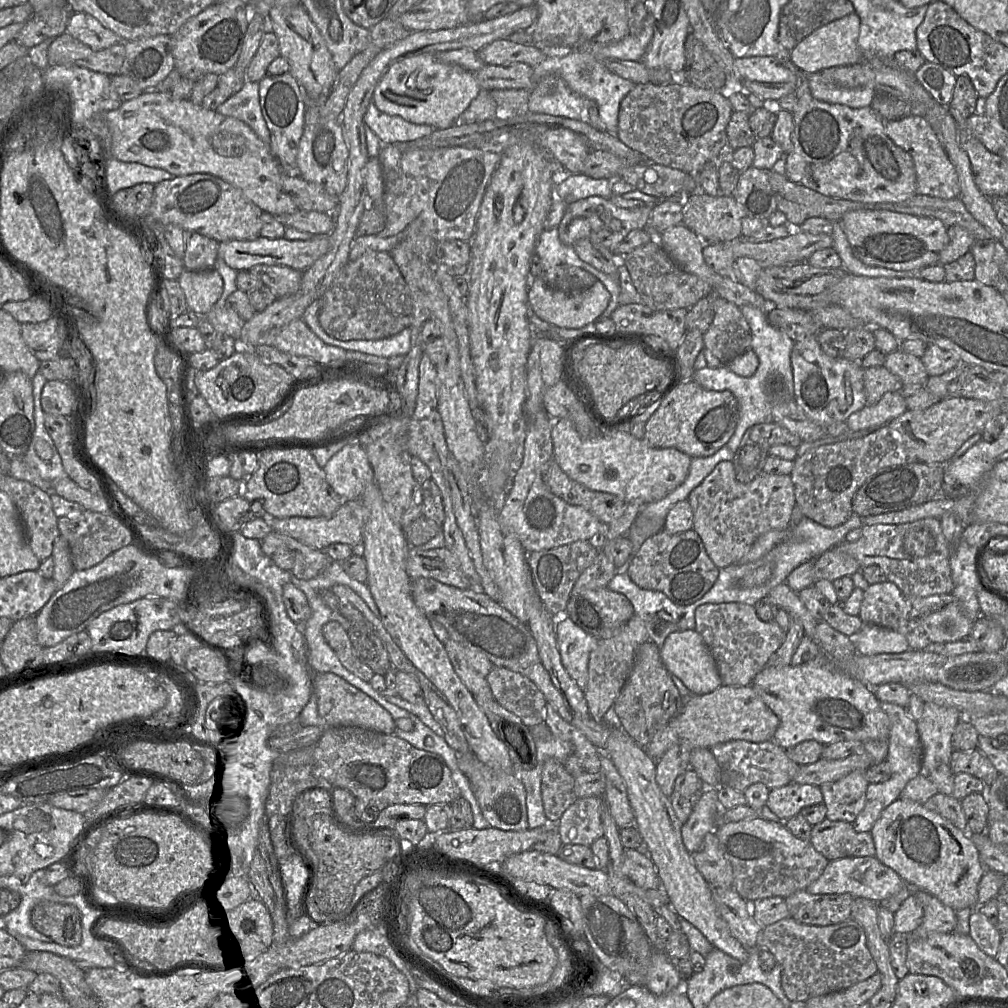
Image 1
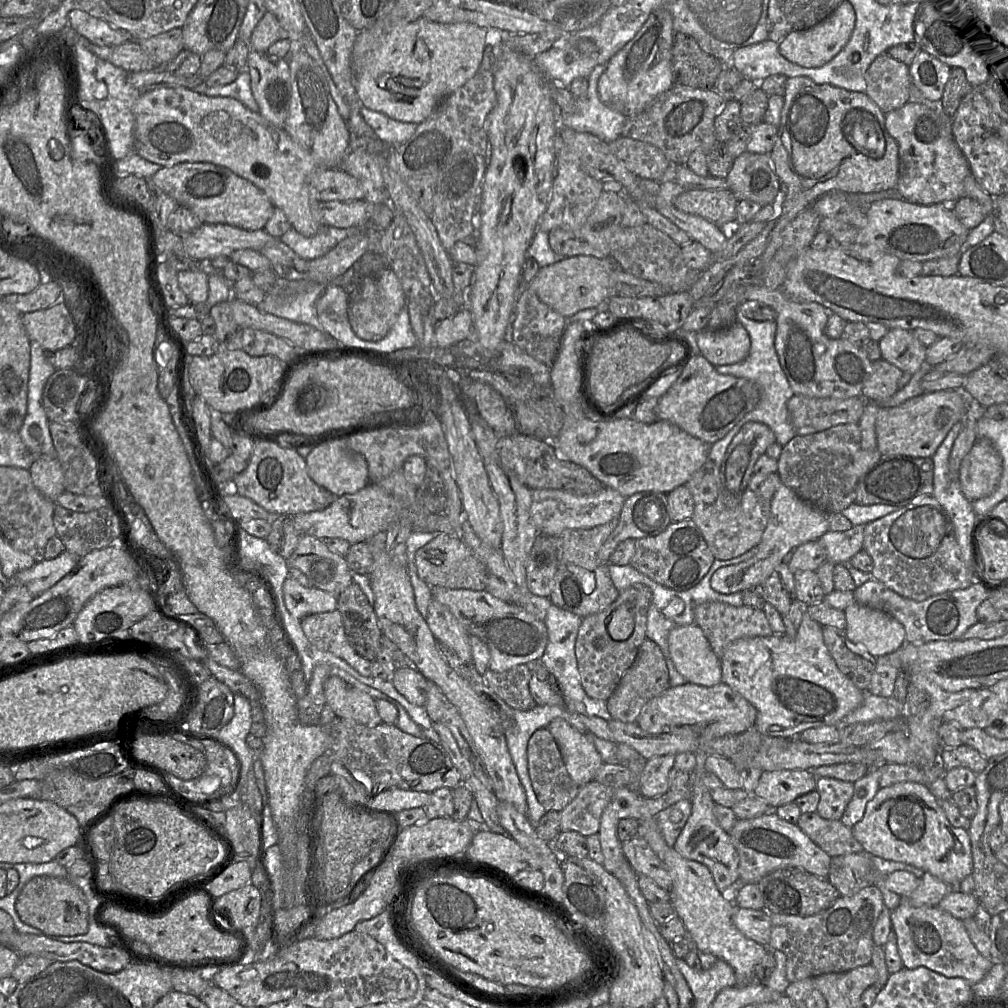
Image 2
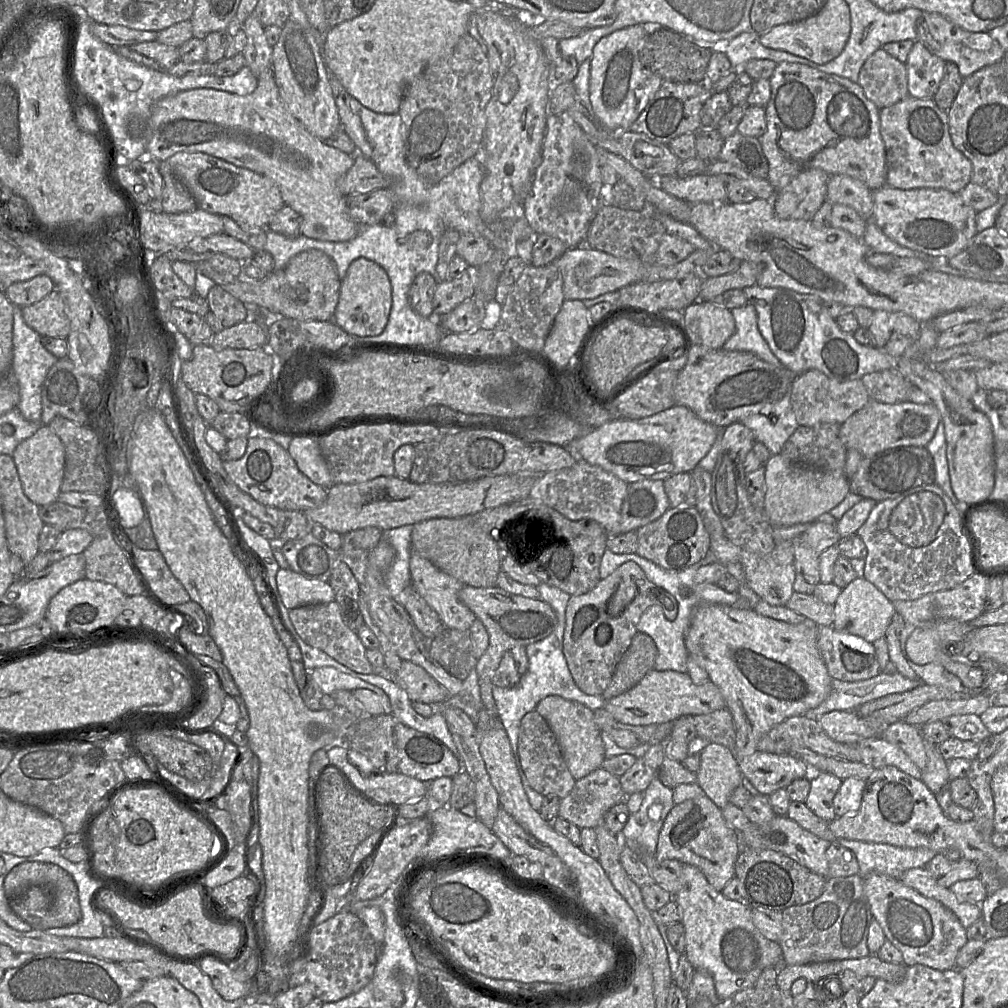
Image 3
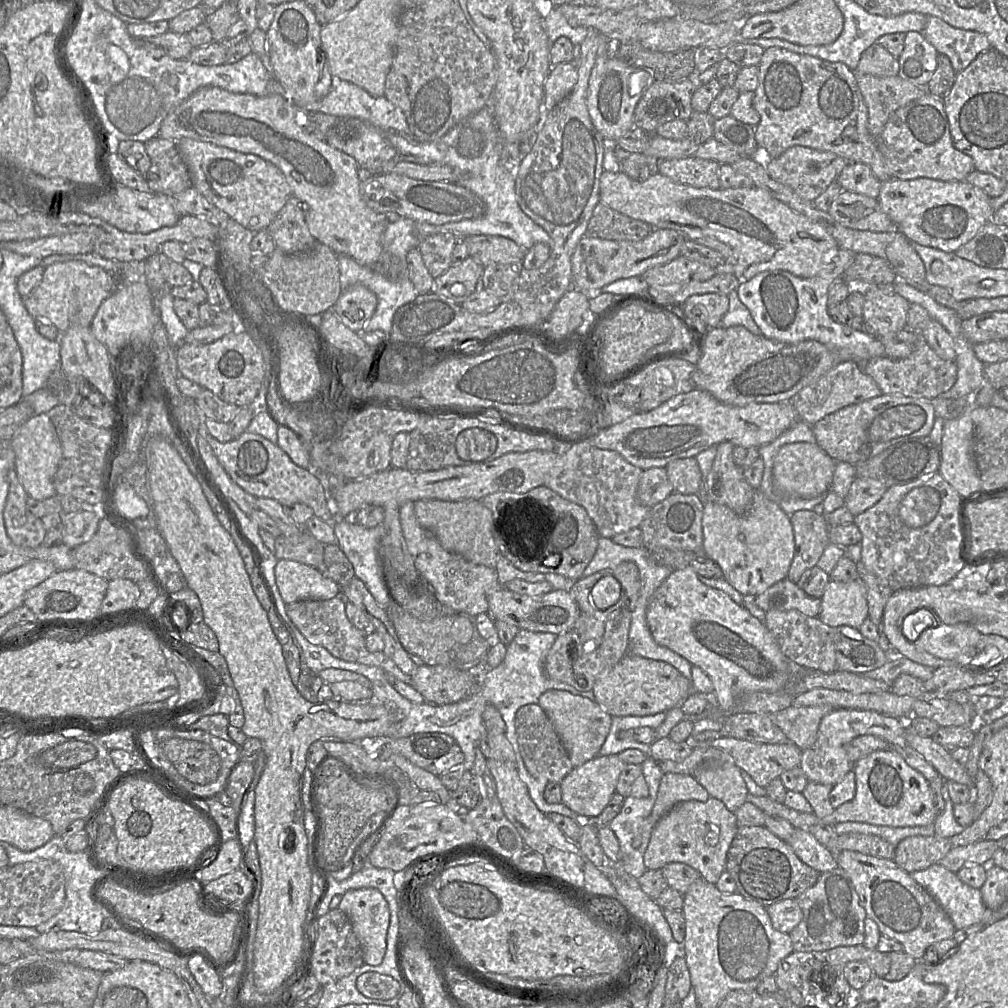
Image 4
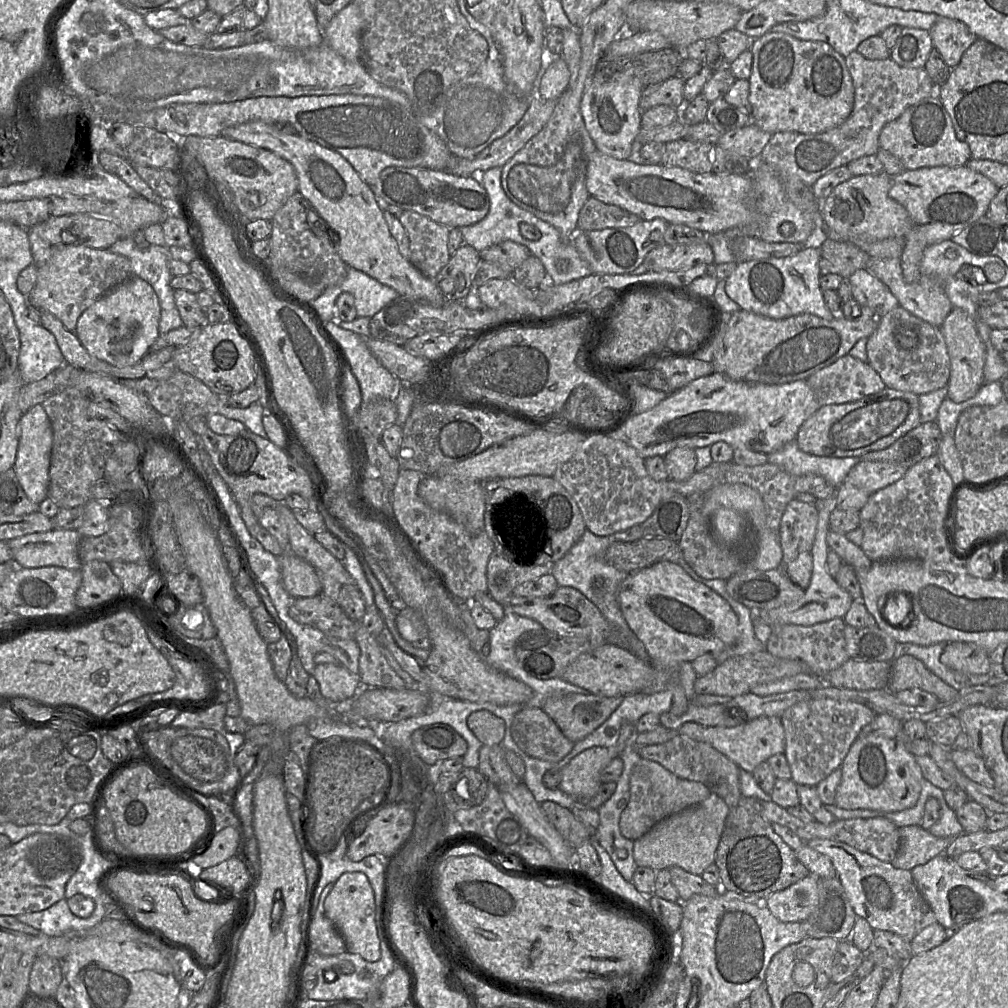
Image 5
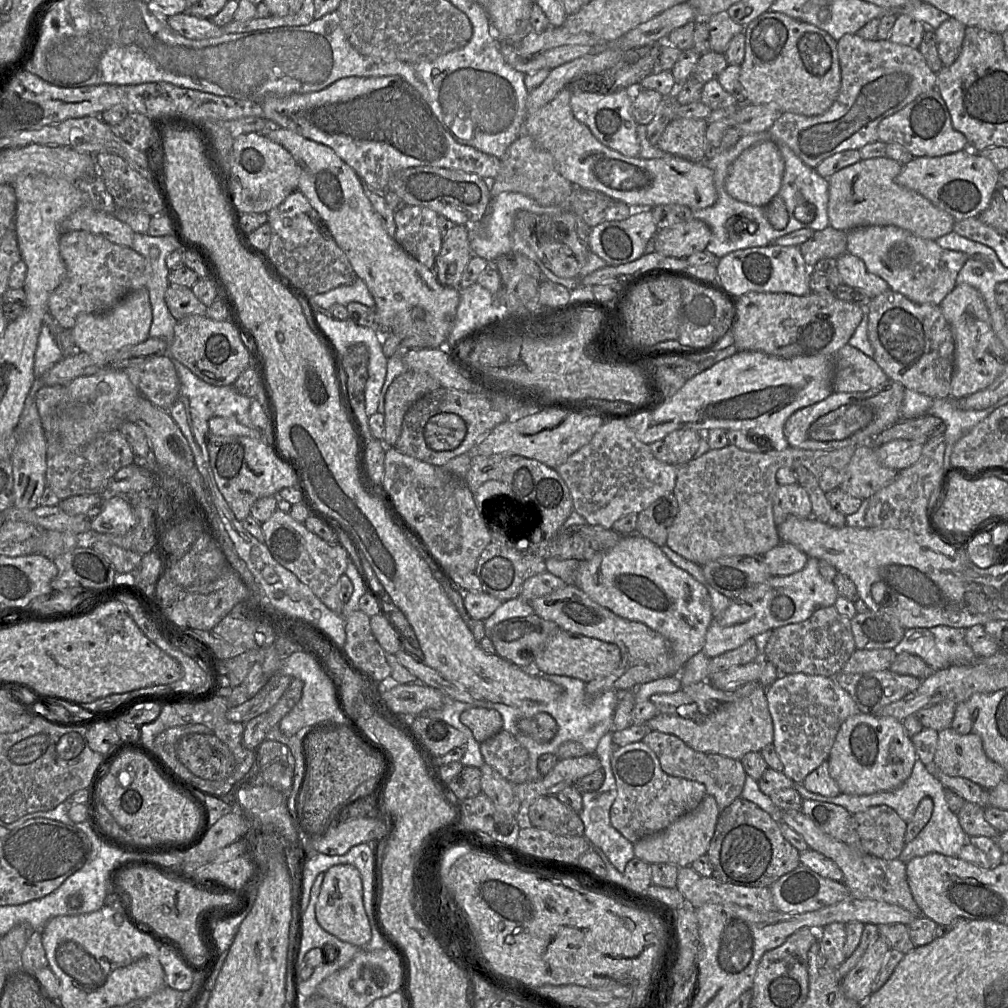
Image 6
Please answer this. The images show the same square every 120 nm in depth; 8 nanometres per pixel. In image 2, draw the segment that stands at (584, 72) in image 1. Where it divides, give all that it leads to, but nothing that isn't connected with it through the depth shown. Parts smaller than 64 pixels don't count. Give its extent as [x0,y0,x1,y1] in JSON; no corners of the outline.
[560,65,625,144]

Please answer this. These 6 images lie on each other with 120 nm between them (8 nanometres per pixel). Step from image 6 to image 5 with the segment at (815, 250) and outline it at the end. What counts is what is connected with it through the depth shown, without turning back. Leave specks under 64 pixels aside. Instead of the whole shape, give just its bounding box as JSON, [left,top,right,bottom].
[819,237,870,279]

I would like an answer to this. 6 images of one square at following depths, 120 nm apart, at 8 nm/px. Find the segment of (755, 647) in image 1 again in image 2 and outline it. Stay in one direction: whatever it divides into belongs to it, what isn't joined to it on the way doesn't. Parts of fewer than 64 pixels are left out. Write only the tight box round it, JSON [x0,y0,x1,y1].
[694,602,774,658]

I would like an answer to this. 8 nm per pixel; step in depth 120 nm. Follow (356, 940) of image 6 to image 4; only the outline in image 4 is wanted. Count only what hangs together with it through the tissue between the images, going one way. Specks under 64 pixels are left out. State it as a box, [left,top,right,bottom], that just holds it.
[337,888,390,966]

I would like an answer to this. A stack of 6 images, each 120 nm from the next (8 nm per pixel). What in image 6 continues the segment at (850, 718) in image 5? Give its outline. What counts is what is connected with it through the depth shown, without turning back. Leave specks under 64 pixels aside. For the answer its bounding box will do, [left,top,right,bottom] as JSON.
[764,674,860,784]

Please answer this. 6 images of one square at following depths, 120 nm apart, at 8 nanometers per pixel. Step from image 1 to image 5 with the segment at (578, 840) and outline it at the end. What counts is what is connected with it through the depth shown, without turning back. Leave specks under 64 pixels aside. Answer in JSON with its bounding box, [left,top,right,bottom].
[559,723,634,801]

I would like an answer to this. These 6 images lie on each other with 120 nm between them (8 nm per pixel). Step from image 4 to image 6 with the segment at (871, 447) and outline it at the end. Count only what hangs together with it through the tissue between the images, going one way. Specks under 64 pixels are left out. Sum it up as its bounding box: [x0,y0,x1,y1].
[784,381,905,450]

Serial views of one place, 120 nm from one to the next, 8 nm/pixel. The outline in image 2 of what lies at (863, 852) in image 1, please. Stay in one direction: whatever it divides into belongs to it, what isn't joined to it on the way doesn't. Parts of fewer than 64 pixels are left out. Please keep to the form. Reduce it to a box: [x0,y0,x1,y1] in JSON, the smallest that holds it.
[797,813,862,858]

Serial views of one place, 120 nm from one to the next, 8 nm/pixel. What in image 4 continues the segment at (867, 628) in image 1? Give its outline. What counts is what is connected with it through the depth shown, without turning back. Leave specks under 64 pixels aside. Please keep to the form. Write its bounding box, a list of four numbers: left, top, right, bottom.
[818,579,869,629]

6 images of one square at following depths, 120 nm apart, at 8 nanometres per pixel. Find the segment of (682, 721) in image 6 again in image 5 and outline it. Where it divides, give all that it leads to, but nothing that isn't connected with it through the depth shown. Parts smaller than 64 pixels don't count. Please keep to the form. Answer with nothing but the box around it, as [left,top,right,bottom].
[678,717,785,774]

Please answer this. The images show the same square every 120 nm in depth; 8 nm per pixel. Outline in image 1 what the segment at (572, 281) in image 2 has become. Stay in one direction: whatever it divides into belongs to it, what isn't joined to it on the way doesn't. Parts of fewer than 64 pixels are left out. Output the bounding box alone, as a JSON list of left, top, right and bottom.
[529,276,611,329]

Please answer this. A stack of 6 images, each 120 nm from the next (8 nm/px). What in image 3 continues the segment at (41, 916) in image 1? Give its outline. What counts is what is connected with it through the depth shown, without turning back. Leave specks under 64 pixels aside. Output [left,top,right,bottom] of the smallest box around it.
[3,862,82,931]

